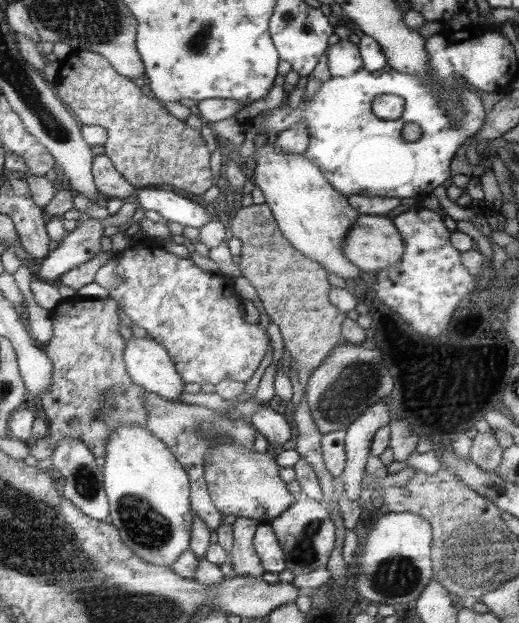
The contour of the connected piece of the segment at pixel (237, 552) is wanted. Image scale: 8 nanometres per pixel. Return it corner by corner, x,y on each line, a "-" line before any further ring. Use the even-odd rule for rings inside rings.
238,518
232,526
228,526
232,532
232,538
234,538
234,548
230,552
232,576
262,578
266,574
266,570
252,546
252,538
254,538
258,526
260,526
260,522
248,520
248,518

